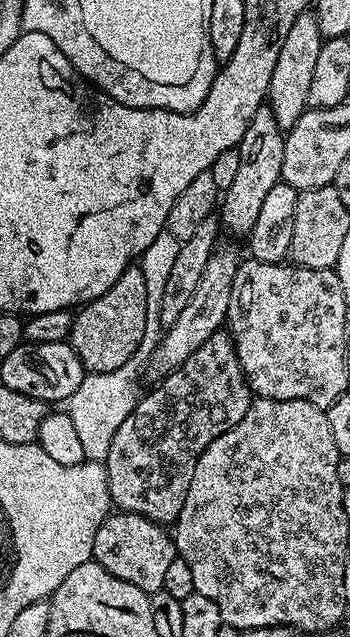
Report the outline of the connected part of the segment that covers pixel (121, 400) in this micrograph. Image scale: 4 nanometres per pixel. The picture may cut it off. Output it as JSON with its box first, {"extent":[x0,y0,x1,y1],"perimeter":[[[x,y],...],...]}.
{"extent":[67,343,154,462],"perimeter":[[[141,343],[133,357],[110,373],[88,372],[84,374],[77,392],[67,400],[67,412],[80,438],[84,458],[88,462],[106,462],[113,436],[121,427],[121,422],[132,412],[139,400],[137,375],[151,359],[154,343]]]}

